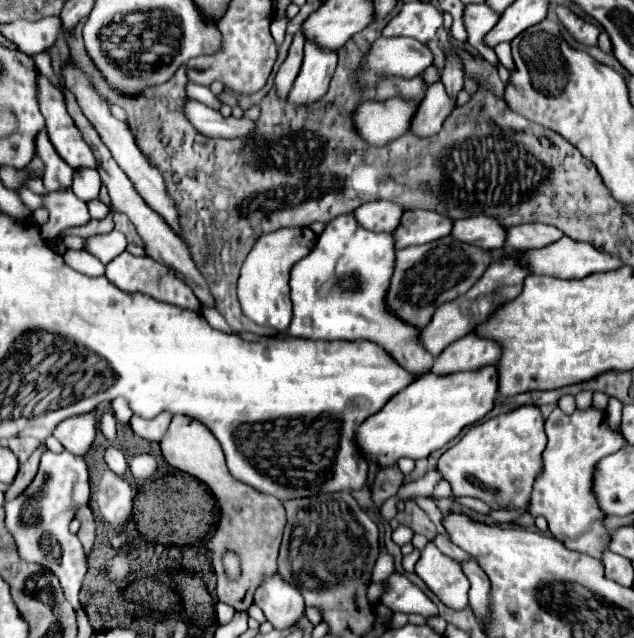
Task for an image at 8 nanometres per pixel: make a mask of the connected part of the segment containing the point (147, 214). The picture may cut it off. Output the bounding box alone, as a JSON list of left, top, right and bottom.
[46,34,214,306]

